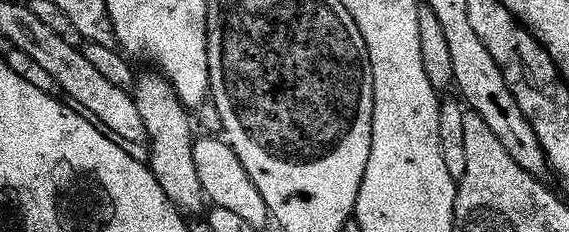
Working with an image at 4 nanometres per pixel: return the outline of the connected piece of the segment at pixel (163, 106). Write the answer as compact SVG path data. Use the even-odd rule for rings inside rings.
M149 70L137 77L132 89L136 102L136 110L140 110L140 118L144 121L146 140L150 144L148 163L156 182L160 182L160 190L168 194L168 198L183 213L201 213L204 205L204 193L200 186L200 178L196 174L194 161L194 142L196 133L190 129L191 113L180 102L170 81L157 71Z

